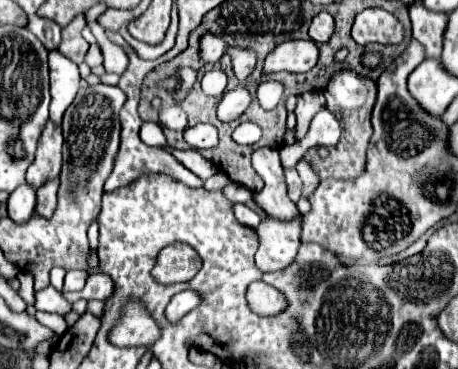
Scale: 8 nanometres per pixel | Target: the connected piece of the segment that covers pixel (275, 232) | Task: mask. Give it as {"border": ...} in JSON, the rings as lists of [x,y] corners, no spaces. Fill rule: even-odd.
{"border":[[[298,213],[290,221],[262,221],[258,225],[260,247],[256,251],[256,267],[260,271],[278,271],[294,261],[300,247],[300,219]]]}

